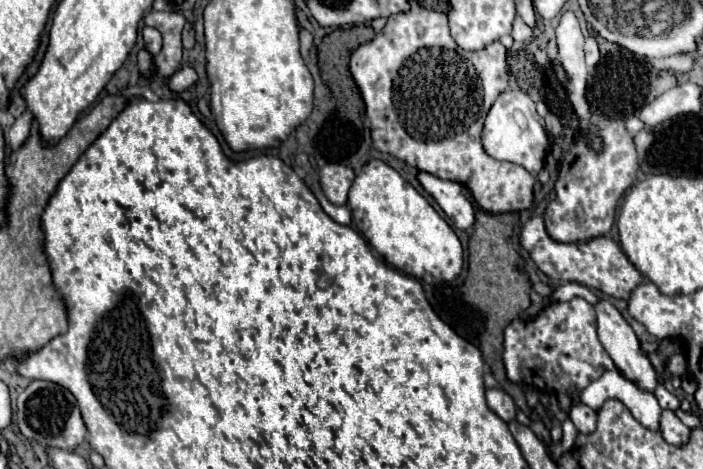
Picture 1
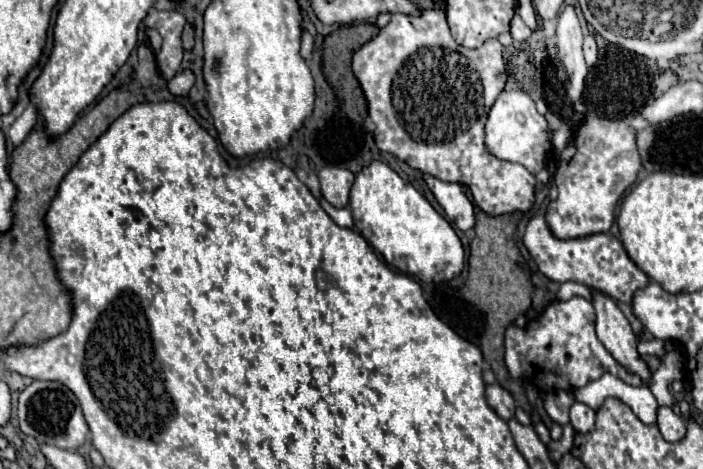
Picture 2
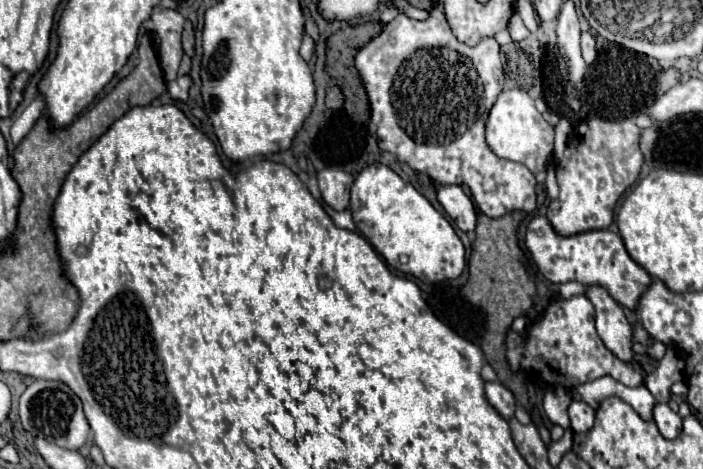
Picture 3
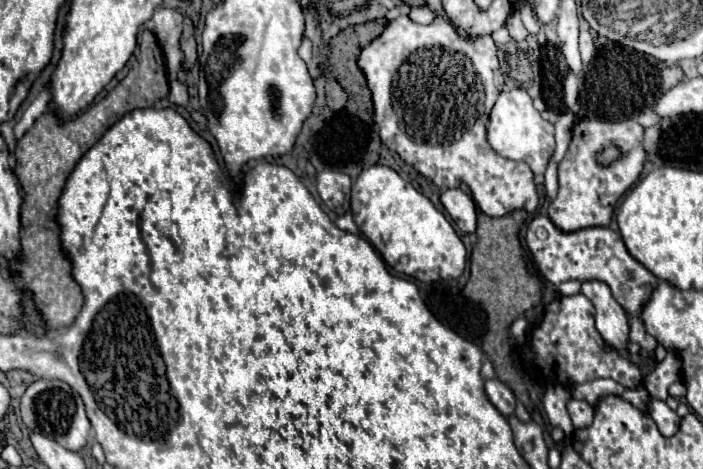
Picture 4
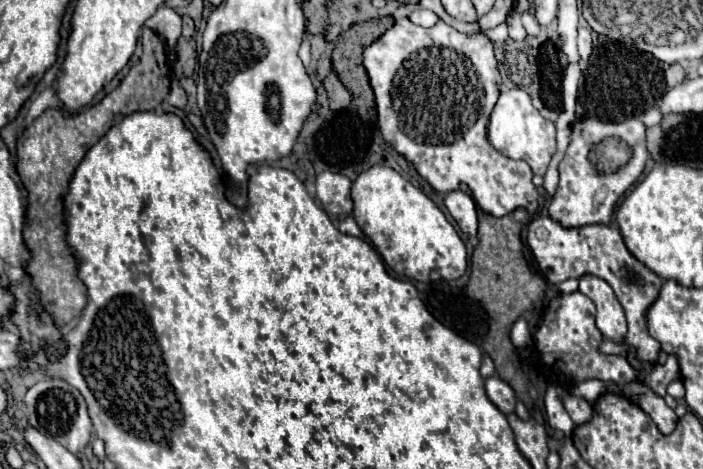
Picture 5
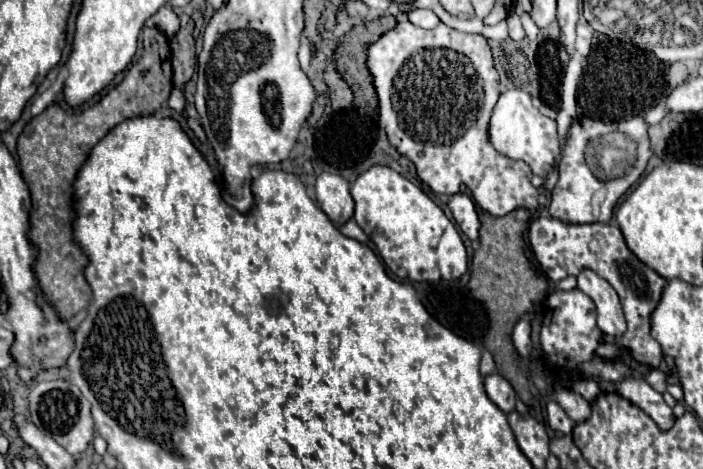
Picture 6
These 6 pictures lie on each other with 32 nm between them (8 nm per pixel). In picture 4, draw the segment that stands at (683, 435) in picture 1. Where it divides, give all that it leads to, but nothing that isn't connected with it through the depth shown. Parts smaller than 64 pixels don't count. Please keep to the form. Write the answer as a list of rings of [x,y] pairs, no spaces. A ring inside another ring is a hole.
[[[650,398],[646,410],[648,410],[650,418],[656,422],[658,430],[660,430],[664,436],[672,436],[672,434],[676,432],[678,424],[680,424],[680,416],[678,416],[674,410],[670,410],[664,400]]]

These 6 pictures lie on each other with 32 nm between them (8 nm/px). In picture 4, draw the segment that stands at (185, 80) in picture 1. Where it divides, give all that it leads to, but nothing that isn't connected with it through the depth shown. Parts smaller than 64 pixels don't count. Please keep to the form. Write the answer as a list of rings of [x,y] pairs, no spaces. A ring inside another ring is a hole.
[[[178,80],[170,82],[170,94],[168,94],[168,100],[172,104],[178,104],[178,106],[186,106],[188,102],[188,92],[186,92],[186,86],[180,84]]]

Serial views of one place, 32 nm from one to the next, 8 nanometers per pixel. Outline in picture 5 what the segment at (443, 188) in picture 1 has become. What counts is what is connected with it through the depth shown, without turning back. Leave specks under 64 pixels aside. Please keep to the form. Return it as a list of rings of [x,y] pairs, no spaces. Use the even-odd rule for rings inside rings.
[[[456,190],[456,192],[446,194],[444,204],[450,210],[452,218],[458,222],[460,230],[464,234],[468,234],[470,238],[474,238],[476,232],[478,232],[478,216],[476,216],[476,204],[474,204],[474,200],[468,194]]]

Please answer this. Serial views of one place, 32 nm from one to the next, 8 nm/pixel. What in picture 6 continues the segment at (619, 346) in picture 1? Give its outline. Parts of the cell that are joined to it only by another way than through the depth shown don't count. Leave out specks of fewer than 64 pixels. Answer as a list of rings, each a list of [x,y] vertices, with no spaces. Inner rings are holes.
[[[584,268],[578,274],[578,288],[594,300],[596,310],[598,310],[598,328],[604,334],[620,336],[626,324],[624,324],[622,306],[614,288],[590,268]]]

